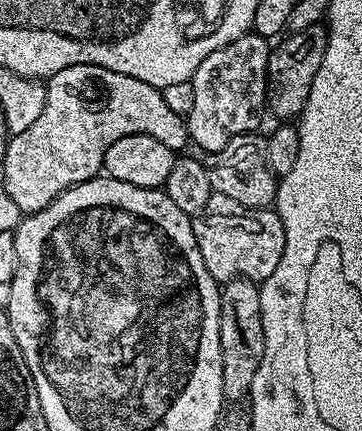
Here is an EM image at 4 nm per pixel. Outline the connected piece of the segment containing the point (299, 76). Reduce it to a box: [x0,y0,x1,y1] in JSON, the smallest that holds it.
[266,24,327,120]

